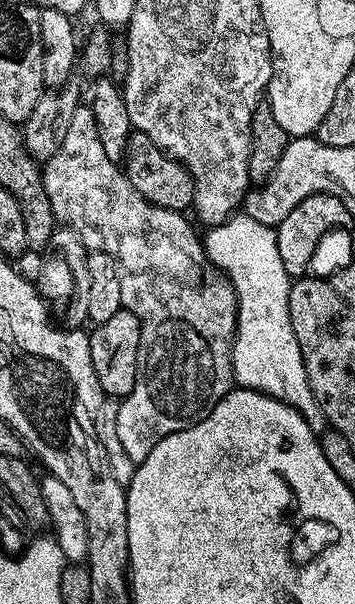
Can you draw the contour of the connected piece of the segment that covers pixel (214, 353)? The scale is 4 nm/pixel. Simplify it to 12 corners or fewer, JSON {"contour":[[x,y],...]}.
{"contour":[[90,105],[41,169],[141,324],[141,463],[233,389],[235,289],[109,160]]}

